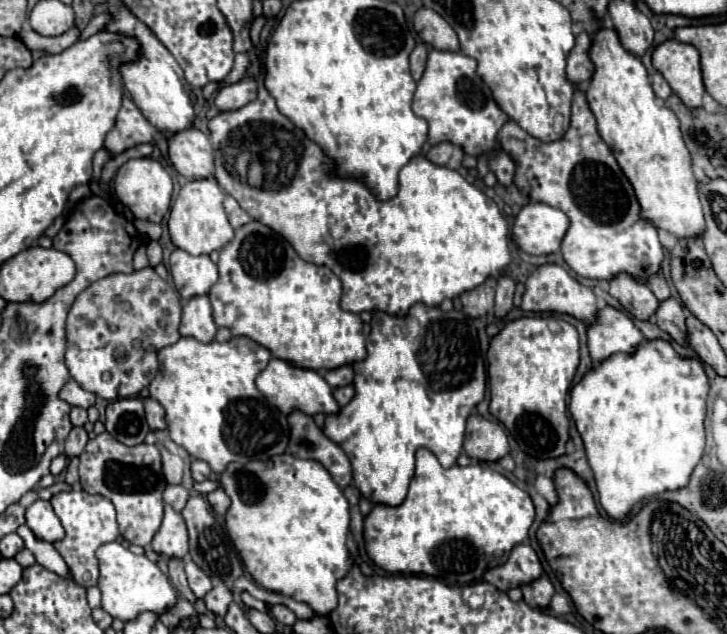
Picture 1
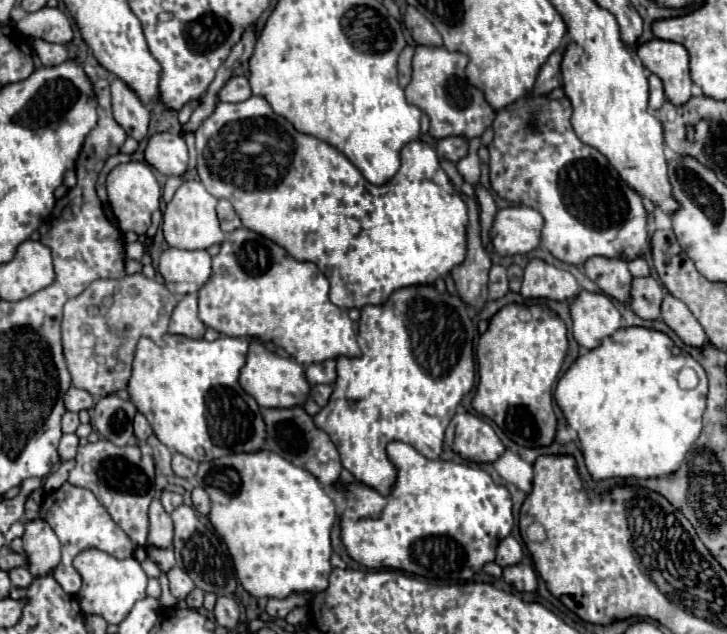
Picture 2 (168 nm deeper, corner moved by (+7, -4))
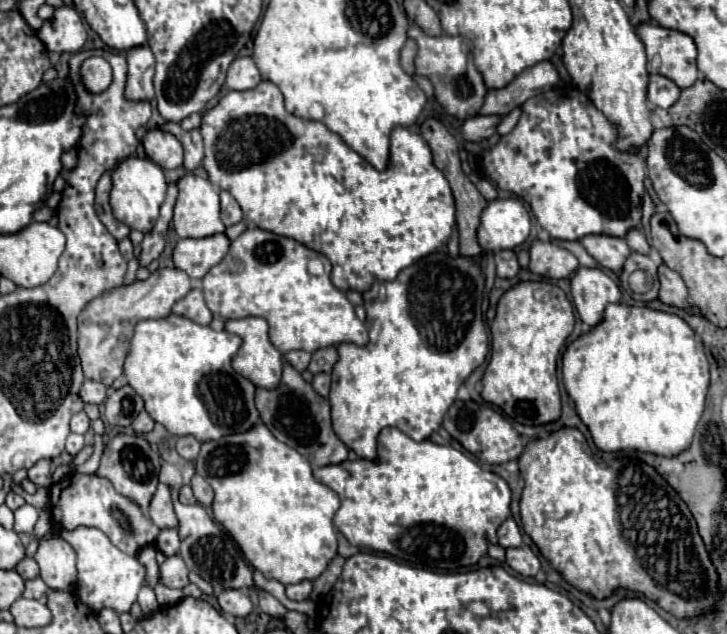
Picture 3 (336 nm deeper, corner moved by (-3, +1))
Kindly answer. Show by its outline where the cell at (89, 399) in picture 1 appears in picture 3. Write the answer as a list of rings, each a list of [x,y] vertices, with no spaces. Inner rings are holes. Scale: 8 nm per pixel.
[[[84,381],[82,383],[82,389],[80,389],[80,397],[82,397],[82,401],[84,403],[102,403],[104,399],[106,399],[106,395],[108,395],[108,387],[104,387],[102,383],[98,383],[98,381]]]

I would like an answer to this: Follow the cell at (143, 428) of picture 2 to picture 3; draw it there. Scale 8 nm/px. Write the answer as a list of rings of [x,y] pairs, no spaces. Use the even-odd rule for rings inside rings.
[[[142,411],[142,413],[134,419],[132,429],[134,429],[136,433],[150,433],[150,431],[154,429],[154,419],[152,419],[146,411]]]

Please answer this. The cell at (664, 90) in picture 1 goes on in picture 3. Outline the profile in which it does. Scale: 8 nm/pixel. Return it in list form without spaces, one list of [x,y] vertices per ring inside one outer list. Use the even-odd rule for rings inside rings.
[[[650,75],[650,83],[648,83],[648,101],[656,107],[670,107],[678,101],[680,97],[680,87],[674,85],[674,81],[670,81],[664,75]]]

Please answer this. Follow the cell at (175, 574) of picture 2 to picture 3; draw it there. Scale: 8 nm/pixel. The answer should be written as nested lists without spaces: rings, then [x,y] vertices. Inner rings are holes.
[[[174,555],[174,557],[168,557],[162,565],[160,565],[160,575],[162,575],[162,583],[168,585],[168,587],[186,587],[190,583],[188,579],[188,569],[186,569],[186,563],[182,561],[182,557]]]

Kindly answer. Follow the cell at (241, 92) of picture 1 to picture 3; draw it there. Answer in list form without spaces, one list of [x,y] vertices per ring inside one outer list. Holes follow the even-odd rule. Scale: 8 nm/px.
[[[240,57],[234,59],[228,69],[226,87],[234,91],[246,91],[246,89],[254,89],[254,85],[258,85],[260,81],[262,81],[260,71],[254,65],[254,61],[250,57]]]

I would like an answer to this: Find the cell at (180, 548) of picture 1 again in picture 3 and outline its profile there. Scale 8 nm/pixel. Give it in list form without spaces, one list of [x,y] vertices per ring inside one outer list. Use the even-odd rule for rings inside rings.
[[[164,483],[158,485],[158,489],[152,497],[148,515],[158,529],[178,529],[178,519],[176,519],[176,513],[174,513],[174,505],[172,505],[168,485],[164,485]]]

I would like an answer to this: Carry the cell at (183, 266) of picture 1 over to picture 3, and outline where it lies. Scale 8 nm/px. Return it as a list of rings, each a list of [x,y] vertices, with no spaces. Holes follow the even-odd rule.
[[[224,233],[204,239],[180,239],[174,247],[174,265],[192,279],[202,279],[226,255],[230,239]]]

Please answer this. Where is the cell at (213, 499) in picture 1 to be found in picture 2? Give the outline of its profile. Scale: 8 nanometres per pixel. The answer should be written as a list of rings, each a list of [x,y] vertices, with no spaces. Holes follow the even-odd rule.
[[[196,486],[196,488],[192,490],[192,504],[194,504],[194,508],[196,508],[200,514],[204,514],[204,516],[210,512],[210,498],[208,498],[208,494],[204,492],[204,488]]]

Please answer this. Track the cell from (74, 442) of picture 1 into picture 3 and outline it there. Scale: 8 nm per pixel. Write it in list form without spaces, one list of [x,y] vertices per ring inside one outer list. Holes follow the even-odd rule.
[[[70,433],[68,441],[66,441],[66,451],[74,457],[82,447],[84,447],[84,437],[78,433]]]

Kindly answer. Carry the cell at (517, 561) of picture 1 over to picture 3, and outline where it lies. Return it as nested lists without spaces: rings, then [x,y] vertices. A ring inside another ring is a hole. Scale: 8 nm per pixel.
[[[506,519],[502,523],[502,527],[498,529],[498,541],[504,549],[510,549],[510,547],[520,547],[522,545],[522,535],[520,535],[520,529],[518,525],[514,523],[514,519]]]

